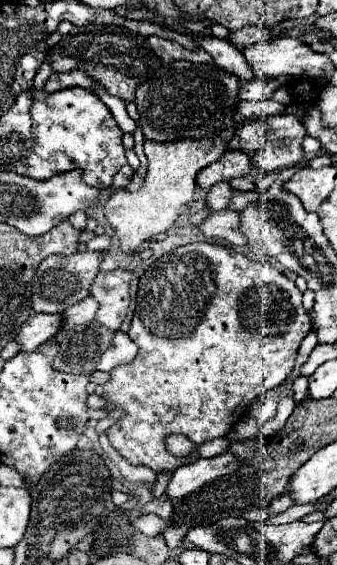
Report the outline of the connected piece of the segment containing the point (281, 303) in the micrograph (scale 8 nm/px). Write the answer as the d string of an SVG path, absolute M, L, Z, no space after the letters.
M185 244L185 246L179 246L167 254L163 254L159 260L155 260L145 272L143 276L139 278L139 288L137 288L137 308L135 308L135 314L133 314L133 320L131 320L131 328L129 328L129 338L139 346L139 354L133 362L125 364L125 366L117 366L109 372L109 380L107 384L103 386L105 388L105 394L103 398L113 404L115 408L121 408L125 414L105 432L109 442L113 444L113 448L127 460L131 462L133 466L149 466L155 474L161 474L161 472L173 472L175 468L179 468L181 464L191 464L193 460L199 458L197 452L191 452L189 456L185 458L175 458L173 454L169 454L165 450L165 444L163 444L163 438L167 434L185 434L191 442L195 444L203 444L207 440L215 440L215 438L223 438L231 428L233 424L237 424L245 412L247 412L247 406L251 406L259 396L263 396L265 392L269 392L271 388L279 386L287 374L291 372L293 368L293 362L295 362L295 354L301 346L301 340L303 336L309 332L311 328L311 318L307 314L307 310L303 308L301 304L301 292L297 290L295 282L289 280L283 272L279 272L277 268L273 268L269 262L259 262L259 260L251 260L247 258L245 254L239 254L231 248L225 248L225 246L219 246L219 244Z

